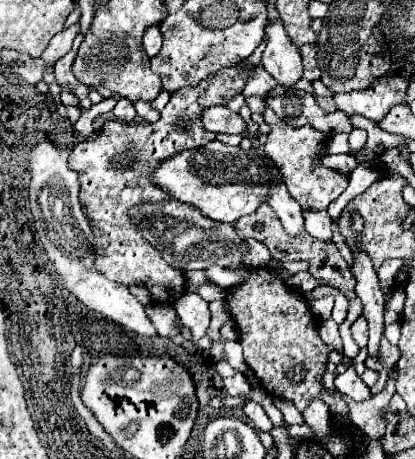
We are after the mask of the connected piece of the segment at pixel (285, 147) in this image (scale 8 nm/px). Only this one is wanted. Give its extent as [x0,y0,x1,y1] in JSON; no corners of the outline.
[263,108,347,210]

